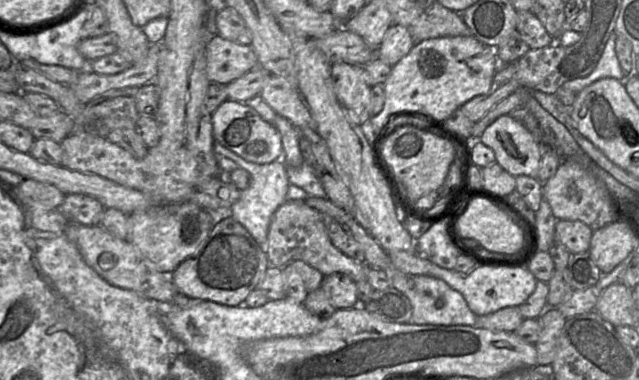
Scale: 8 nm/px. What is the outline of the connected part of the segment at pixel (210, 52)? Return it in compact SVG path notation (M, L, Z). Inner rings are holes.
M219 35L209 37L206 61L209 81L223 85L258 67L257 56L250 45L240 45Z

